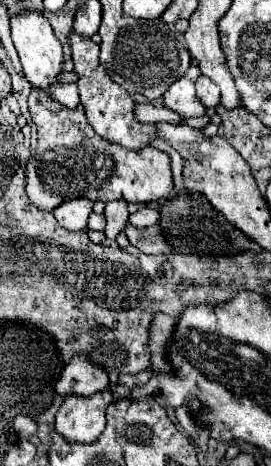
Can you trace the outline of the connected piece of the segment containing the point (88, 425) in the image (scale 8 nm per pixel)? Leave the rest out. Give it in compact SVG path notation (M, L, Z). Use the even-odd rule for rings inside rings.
M100 392L92 398L64 398L56 414L56 432L68 442L94 444L106 428L106 406L112 402L110 392Z

